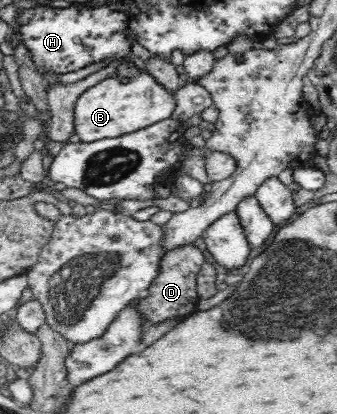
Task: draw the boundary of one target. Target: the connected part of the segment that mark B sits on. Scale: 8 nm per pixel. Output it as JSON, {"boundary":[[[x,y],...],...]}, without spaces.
{"boundary":[[[133,70],[137,75],[127,80],[108,77],[80,95],[74,106],[75,134],[81,142],[95,142],[137,132],[172,116],[176,99],[159,85],[147,71]]]}

